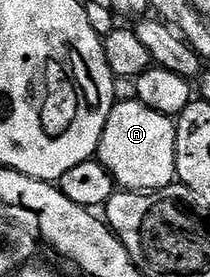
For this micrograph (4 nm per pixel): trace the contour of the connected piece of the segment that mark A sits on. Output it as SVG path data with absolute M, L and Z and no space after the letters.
M116 101L111 108L105 131L99 140L98 161L111 172L116 186L127 191L154 191L176 184L175 152L177 151L176 122L161 115L140 101Z

